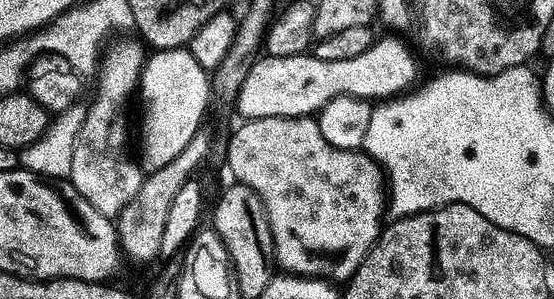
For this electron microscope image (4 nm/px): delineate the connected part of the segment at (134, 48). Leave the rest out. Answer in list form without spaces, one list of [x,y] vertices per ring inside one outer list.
[[[135,42],[112,45],[106,51],[105,65],[97,78],[99,91],[95,94],[95,103],[90,103],[85,128],[81,128],[77,148],[73,148],[70,185],[75,185],[76,192],[95,209],[98,217],[112,220],[127,211],[127,205],[141,193],[145,181],[142,165],[136,155],[135,158],[131,155],[131,122],[126,114],[131,97],[136,97],[145,65],[144,47]]]

